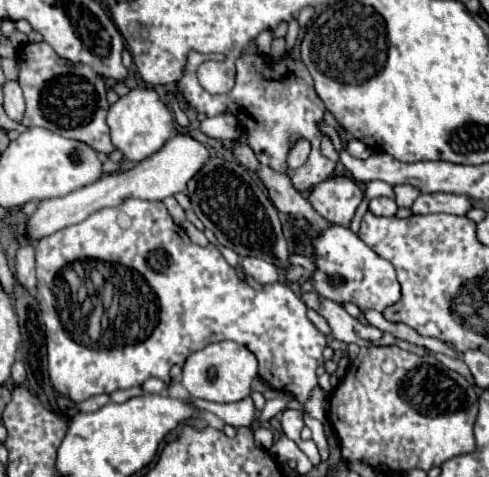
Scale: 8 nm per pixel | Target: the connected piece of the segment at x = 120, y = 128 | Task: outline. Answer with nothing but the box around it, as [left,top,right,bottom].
[107,87,175,161]

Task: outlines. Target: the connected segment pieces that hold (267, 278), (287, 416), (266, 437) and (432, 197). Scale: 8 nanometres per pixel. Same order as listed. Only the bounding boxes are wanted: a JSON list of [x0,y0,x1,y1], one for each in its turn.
[[241,257,279,285],[281,409,305,441],[252,429,274,450],[411,193,473,215]]

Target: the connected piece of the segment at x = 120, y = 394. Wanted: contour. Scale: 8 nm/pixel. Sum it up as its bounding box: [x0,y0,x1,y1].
[109,387,143,403]

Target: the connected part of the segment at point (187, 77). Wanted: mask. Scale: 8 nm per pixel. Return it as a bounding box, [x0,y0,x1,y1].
[177,51,335,193]

